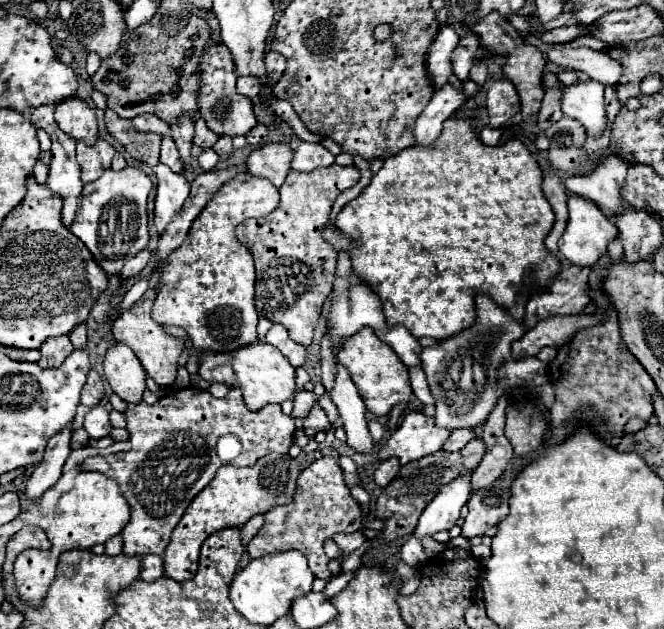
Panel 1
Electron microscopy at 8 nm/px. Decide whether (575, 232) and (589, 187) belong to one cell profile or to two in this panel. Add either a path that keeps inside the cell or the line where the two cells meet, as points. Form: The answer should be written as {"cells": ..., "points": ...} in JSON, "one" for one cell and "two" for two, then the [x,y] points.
{"cells":"two","points":[[570,194],[583,196],[591,200],[597,204],[597,207],[600,207],[600,210],[608,218],[613,219]]}

